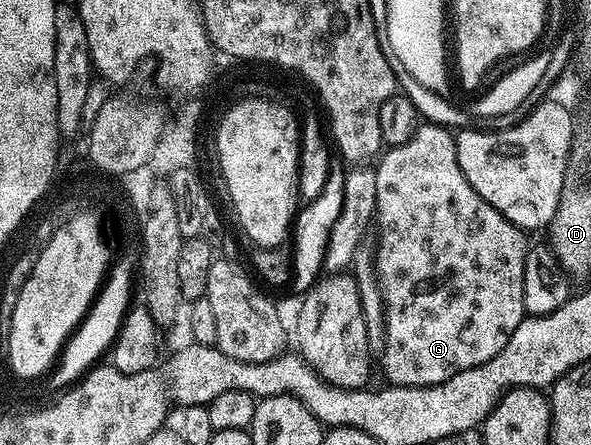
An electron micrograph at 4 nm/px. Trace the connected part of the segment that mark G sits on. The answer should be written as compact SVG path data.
M419 126L418 132L408 141L404 141L404 145L389 148L377 160L376 231L377 227L376 274L386 304L386 341L380 358L382 367L390 378L387 380L399 387L431 387L448 381L448 377L464 369L472 369L476 365L484 365L484 361L492 361L492 357L496 357L496 353L500 353L500 349L508 345L508 337L516 333L516 325L520 325L520 321L527 318L524 305L524 261L528 250L528 235L515 223L505 219L495 207L488 205L488 201L484 201L484 197L480 197L480 193L476 193L476 189L468 185L468 177L464 177L464 169L460 169L455 136L445 126Z

